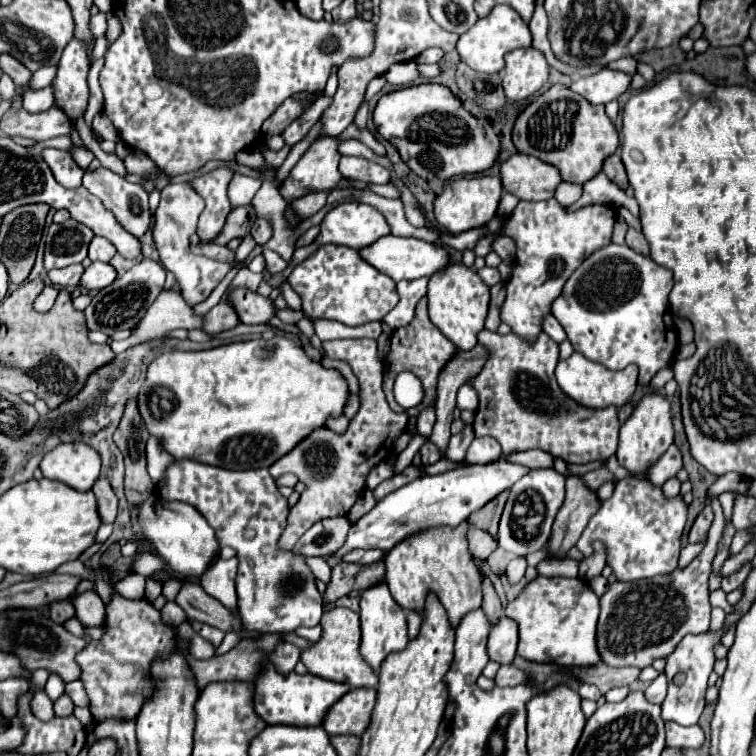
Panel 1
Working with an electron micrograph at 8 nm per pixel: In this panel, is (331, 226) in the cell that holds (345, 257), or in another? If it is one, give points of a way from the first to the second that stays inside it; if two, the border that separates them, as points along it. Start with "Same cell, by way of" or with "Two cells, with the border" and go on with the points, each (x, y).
Two cells, with the border (288, 280), (291, 272), (303, 260), (307, 260), (325, 244), (348, 246), (358, 251)

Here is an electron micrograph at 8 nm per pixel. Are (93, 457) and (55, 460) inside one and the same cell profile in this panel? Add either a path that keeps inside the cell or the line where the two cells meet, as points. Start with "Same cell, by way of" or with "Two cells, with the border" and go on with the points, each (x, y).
Same cell, by way of (74, 459)

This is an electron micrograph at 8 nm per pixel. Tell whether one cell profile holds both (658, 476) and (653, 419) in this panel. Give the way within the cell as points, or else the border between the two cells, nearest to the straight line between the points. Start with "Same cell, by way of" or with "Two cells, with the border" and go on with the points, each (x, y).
Two cells, with the border (650, 481), (650, 469), (658, 463), (659, 458), (674, 443)

